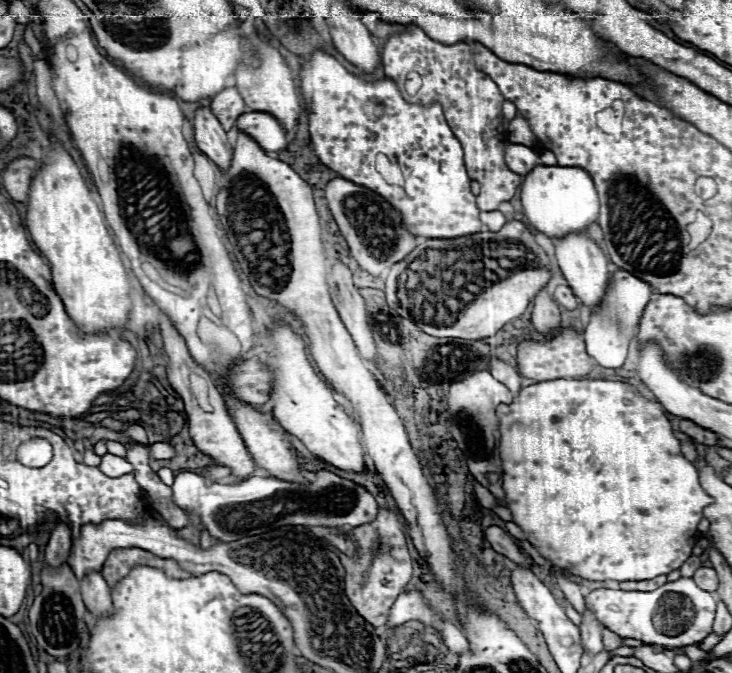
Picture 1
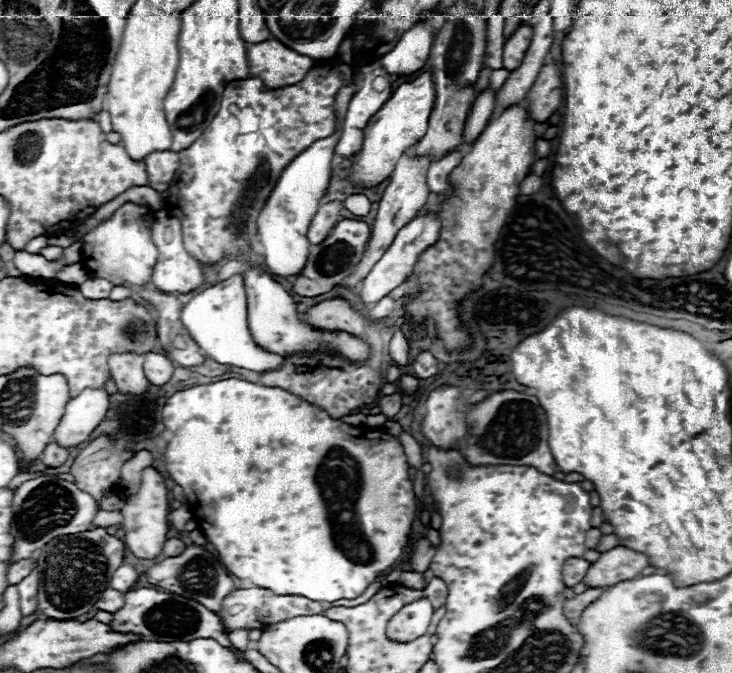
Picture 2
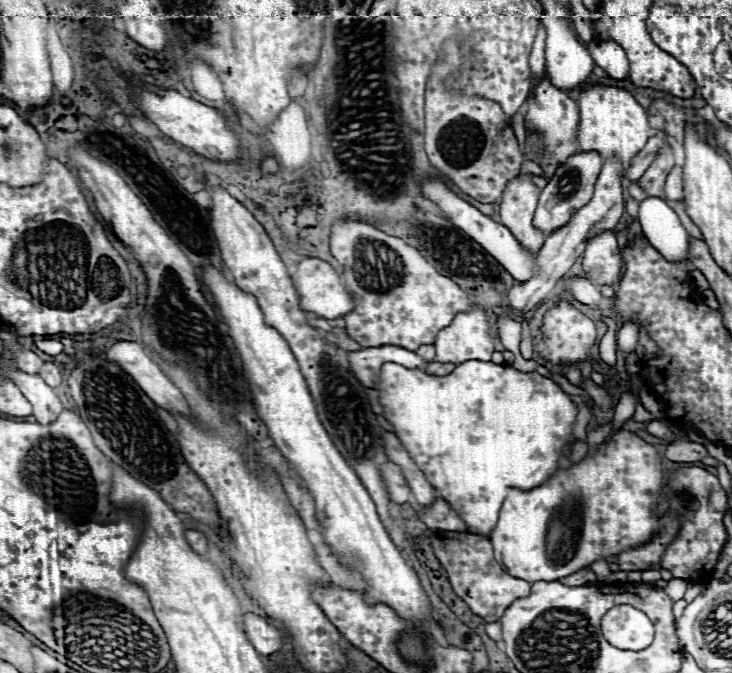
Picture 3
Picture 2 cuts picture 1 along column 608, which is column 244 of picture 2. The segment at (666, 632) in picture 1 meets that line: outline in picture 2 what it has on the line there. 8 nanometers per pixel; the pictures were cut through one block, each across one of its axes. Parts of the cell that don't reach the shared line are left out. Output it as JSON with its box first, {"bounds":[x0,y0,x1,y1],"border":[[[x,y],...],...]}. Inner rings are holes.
{"bounds":[216,588,322,630],"border":[[[248,588],[248,590],[234,590],[222,600],[222,610],[216,612],[222,620],[222,626],[228,630],[262,630],[268,624],[276,624],[278,620],[288,620],[294,616],[312,616],[322,614],[322,604],[308,600],[304,596],[276,596],[264,588]]]}

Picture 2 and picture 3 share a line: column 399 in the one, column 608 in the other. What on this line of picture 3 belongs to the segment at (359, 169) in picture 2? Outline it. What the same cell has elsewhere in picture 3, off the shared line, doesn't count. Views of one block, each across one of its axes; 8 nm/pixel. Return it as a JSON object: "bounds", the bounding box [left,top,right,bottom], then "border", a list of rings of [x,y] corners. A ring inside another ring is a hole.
{"bounds":[578,86,650,170],"border":[[[592,86],[580,92],[580,126],[578,144],[582,152],[598,152],[602,158],[616,158],[622,170],[628,170],[632,158],[646,146],[650,134],[650,124],[646,110],[634,100],[628,90],[614,86]]]}

